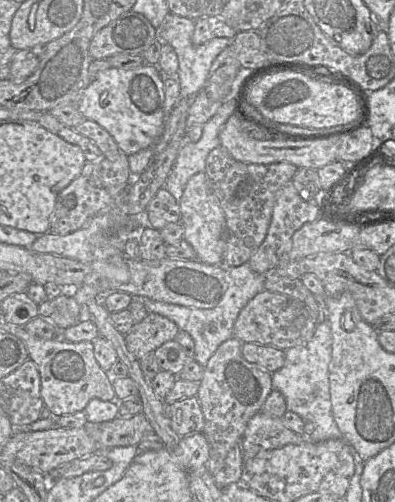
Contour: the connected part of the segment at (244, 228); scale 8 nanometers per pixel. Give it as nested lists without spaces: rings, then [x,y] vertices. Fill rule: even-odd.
[[[218,146],[206,159],[205,173],[226,219],[226,242],[222,265],[232,268],[247,263],[264,241],[271,222],[276,194],[291,181],[298,168],[292,163],[243,163]]]

